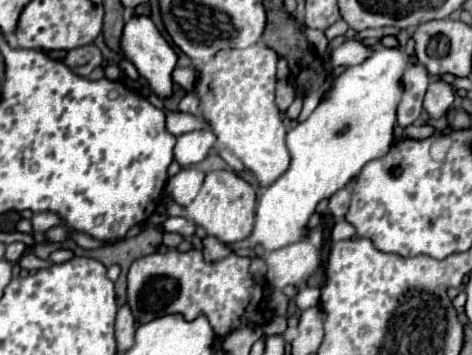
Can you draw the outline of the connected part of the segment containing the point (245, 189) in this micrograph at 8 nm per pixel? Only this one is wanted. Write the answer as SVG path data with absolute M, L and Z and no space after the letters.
M211 171L207 173L199 195L187 205L187 213L207 231L207 235L217 237L223 243L237 243L251 235L255 223L255 207L255 191L243 177L239 177L235 171Z

